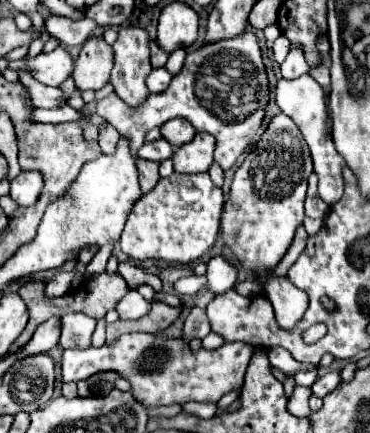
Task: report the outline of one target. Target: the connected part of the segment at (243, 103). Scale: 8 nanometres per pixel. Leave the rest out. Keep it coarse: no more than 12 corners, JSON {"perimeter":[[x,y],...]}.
{"perimeter":[[252,31],[206,43],[164,93],[96,113],[132,139],[174,117],[226,171],[262,129],[270,83]]}

